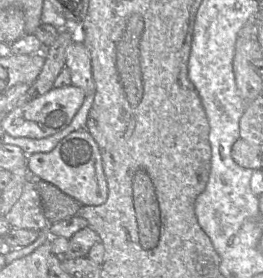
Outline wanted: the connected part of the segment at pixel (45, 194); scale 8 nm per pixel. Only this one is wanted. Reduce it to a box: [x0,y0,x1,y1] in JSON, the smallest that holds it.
[36,180,82,224]

